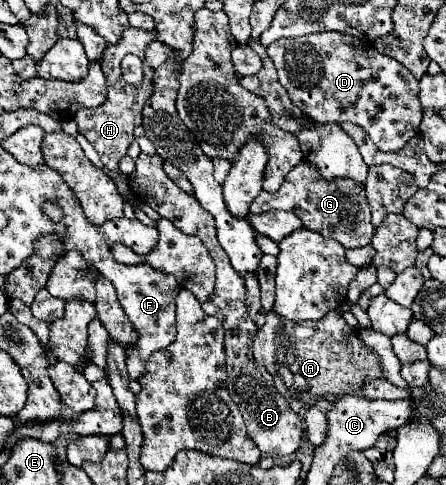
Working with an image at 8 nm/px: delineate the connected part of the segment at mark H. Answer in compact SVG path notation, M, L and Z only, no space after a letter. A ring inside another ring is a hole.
M126 28L122 38L116 44L110 44L102 56L102 72L106 76L106 86L108 86L108 96L106 96L104 104L100 104L98 108L80 108L74 114L74 122L78 126L78 132L84 134L88 138L88 142L96 148L96 152L102 158L104 168L108 168L110 172L116 172L116 174L120 174L118 162L126 156L128 146L134 142L134 128L142 124L142 106L146 104L146 100L152 94L152 78L148 74L140 86L130 86L122 80L118 54L136 54L140 60L144 60L146 46L150 42L154 42L156 38L158 38L156 30Z

